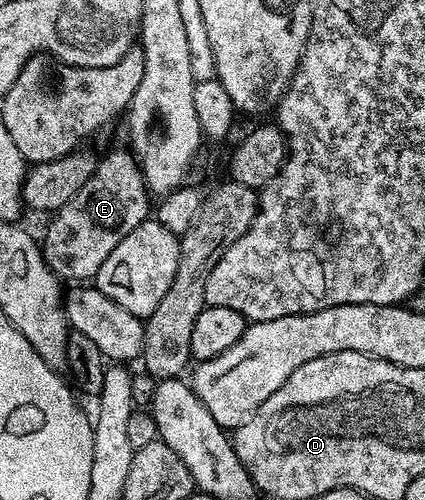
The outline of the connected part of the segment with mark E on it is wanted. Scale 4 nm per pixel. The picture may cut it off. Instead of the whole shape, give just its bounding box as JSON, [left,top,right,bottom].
[43,149,151,284]

